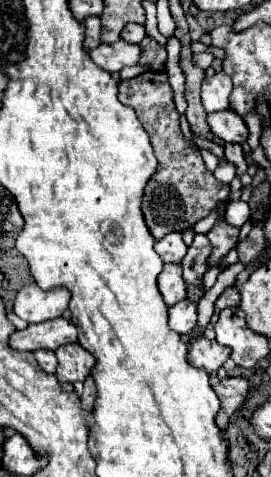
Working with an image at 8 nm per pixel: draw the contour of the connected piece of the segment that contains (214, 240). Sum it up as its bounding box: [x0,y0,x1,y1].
[207,214,241,268]

